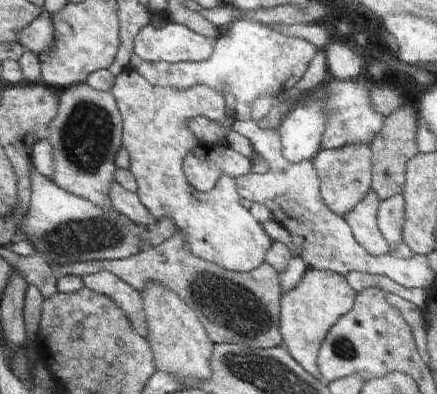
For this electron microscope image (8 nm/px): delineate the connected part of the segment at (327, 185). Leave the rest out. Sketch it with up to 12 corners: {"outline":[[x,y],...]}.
{"outline":[[371,148],[320,149],[321,199],[338,216],[371,188]]}

